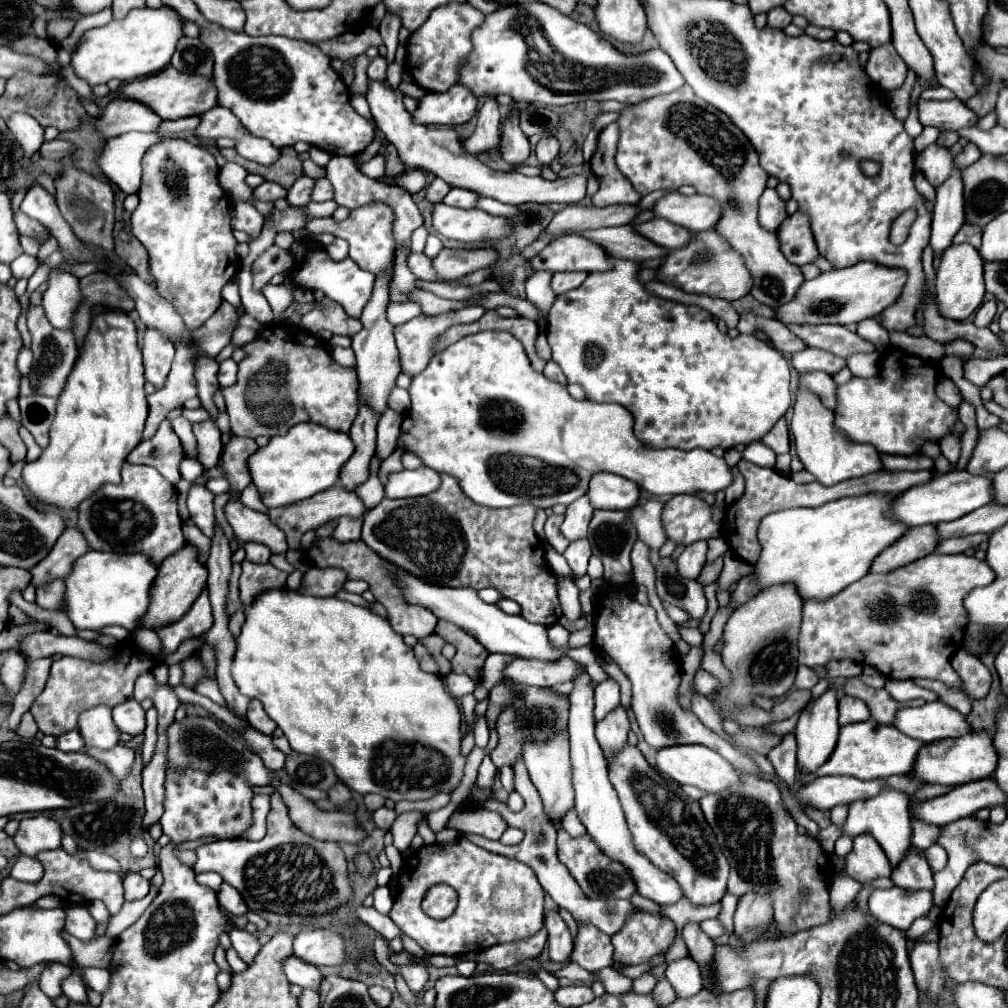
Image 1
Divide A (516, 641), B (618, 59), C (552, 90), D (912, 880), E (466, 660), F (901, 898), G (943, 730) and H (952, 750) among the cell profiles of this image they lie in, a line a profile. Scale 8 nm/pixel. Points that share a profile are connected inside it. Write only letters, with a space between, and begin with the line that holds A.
A
B C
D
E
F
G
H

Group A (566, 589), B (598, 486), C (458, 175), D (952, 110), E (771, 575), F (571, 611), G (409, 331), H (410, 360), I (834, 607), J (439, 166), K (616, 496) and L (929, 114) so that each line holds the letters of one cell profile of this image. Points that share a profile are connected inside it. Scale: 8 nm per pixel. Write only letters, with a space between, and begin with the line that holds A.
A F
B K
C J
D L
E
G H
I

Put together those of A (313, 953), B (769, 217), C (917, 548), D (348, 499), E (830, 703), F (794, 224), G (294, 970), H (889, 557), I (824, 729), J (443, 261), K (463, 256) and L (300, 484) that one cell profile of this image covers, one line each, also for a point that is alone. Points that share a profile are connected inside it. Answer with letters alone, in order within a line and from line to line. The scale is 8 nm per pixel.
A
B
C H
D
E I
F
G
J K
L

